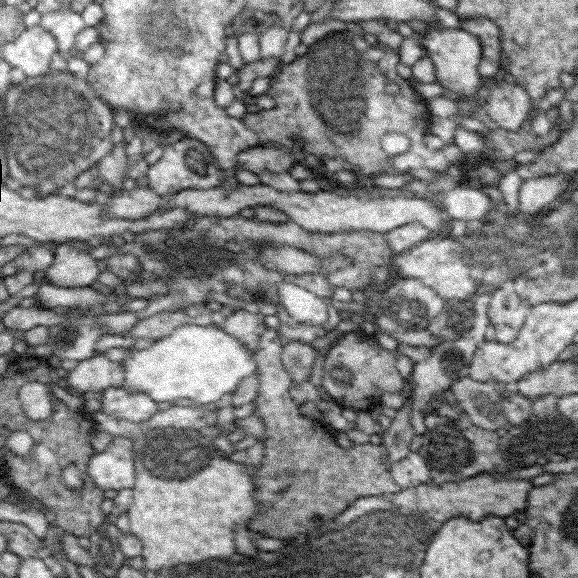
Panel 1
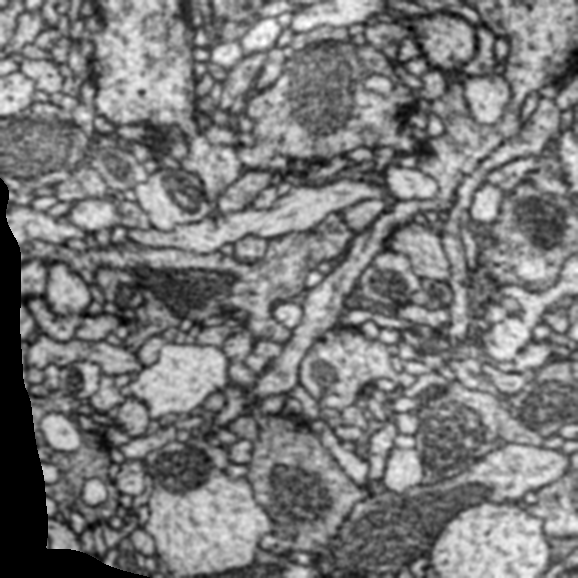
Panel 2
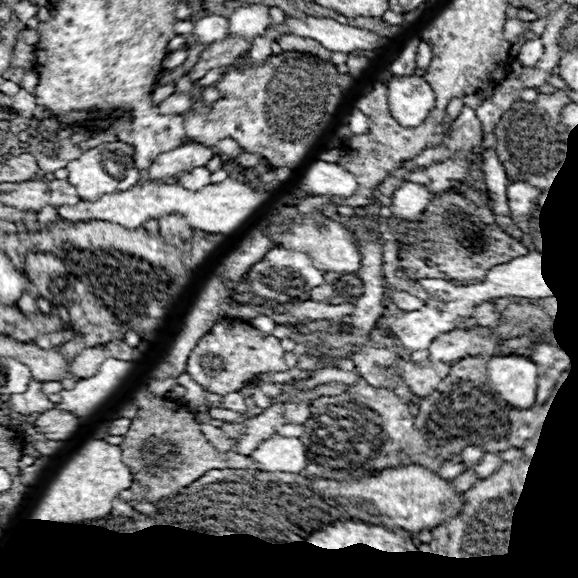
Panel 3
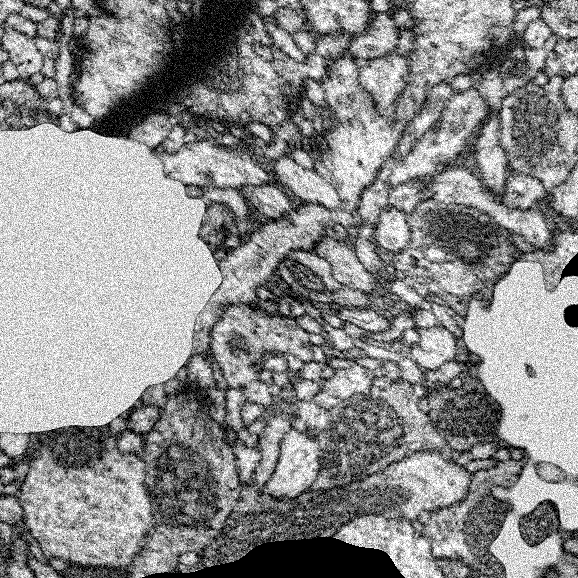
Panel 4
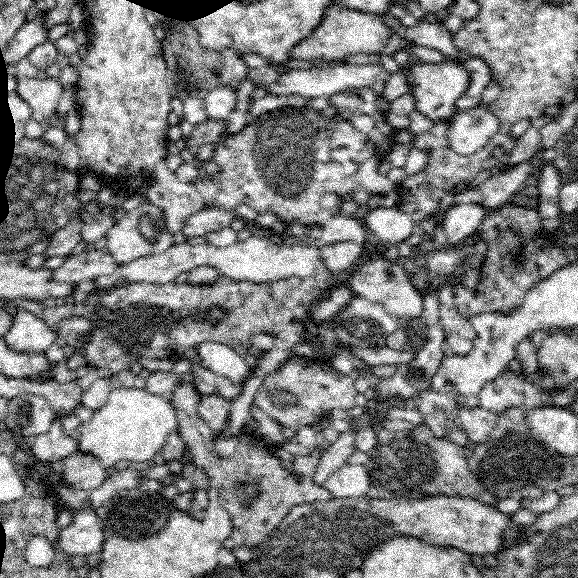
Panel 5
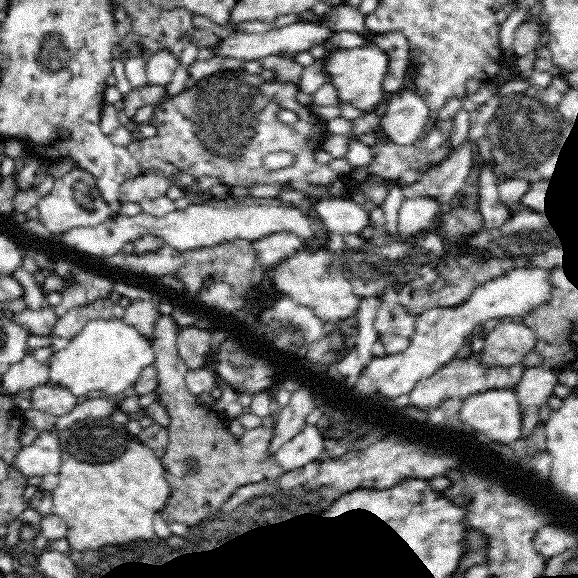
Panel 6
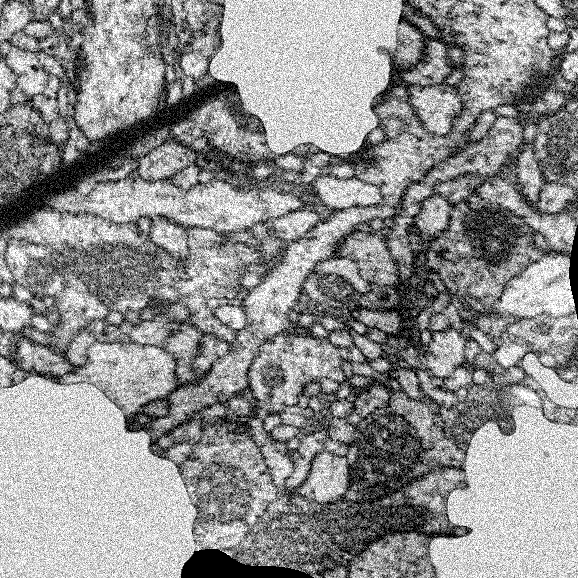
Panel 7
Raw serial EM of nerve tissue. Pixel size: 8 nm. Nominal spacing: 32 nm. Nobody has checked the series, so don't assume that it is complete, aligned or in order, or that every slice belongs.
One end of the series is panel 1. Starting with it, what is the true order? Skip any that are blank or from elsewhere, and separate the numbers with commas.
1, 6, 5, 3, 2, 7, 4

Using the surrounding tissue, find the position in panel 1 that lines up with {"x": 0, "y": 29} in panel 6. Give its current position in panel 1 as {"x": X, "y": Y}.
{"x": 107, "y": 3}

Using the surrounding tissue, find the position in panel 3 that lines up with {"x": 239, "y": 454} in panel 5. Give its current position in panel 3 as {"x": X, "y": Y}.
{"x": 159, "y": 418}

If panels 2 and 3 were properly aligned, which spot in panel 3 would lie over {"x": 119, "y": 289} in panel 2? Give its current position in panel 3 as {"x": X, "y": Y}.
{"x": 50, "y": 278}

